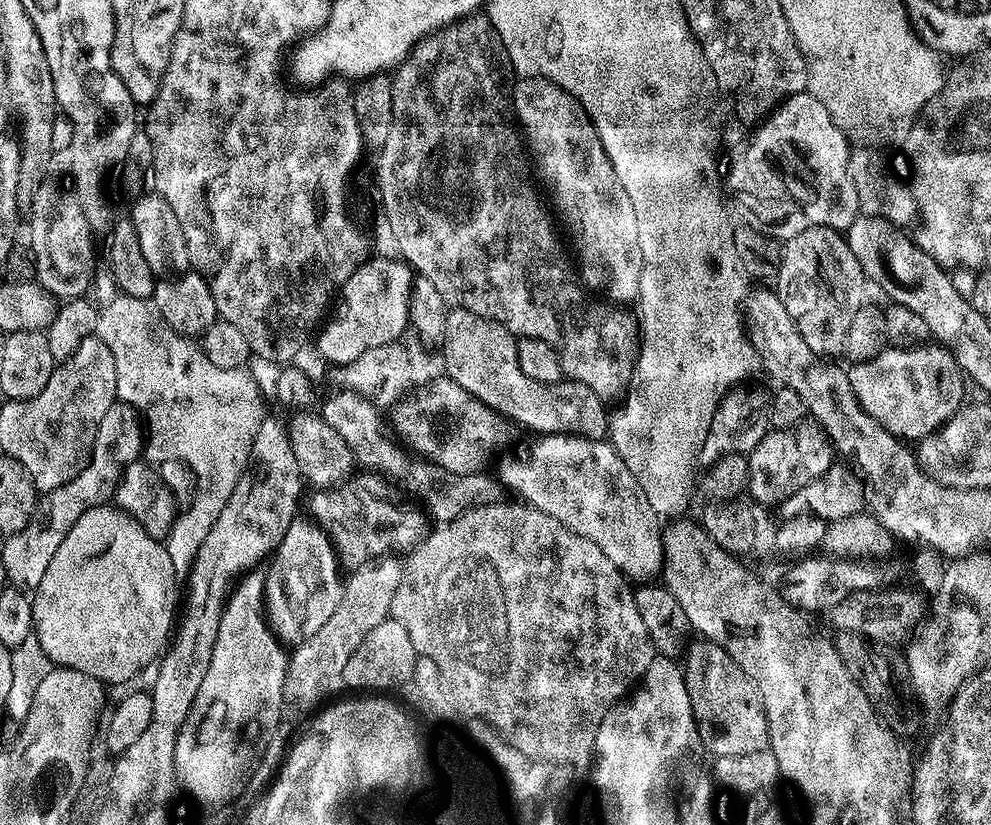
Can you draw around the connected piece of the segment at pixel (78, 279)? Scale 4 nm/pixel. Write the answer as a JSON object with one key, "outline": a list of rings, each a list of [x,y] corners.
{"outline":[[[45,182],[32,193],[32,248],[30,255],[35,279],[57,298],[80,298],[96,276],[96,244],[86,214],[77,208],[71,191],[63,192],[56,184]]]}

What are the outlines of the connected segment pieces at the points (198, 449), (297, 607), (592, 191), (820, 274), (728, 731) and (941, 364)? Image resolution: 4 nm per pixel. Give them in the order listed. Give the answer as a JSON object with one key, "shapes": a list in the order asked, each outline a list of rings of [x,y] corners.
{"shapes":[[[[116,294],[108,305],[100,308],[95,335],[100,336],[102,342],[106,342],[110,354],[114,354],[114,370],[118,374],[117,401],[135,409],[142,421],[146,433],[143,459],[153,466],[180,460],[196,475],[196,493],[190,505],[191,511],[196,513],[191,516],[188,510],[181,511],[166,537],[166,547],[174,570],[178,574],[191,573],[202,542],[206,542],[206,536],[210,530],[214,530],[218,516],[222,514],[226,502],[230,502],[230,494],[234,494],[234,486],[248,465],[254,434],[258,434],[258,426],[266,415],[260,388],[247,367],[214,366],[195,339],[178,335],[168,325],[152,300]]],[[[297,518],[292,521],[290,530],[286,530],[286,538],[277,546],[271,557],[272,566],[266,570],[265,599],[268,620],[272,630],[285,645],[301,644],[310,634],[316,633],[327,622],[330,614],[337,609],[342,599],[345,577],[341,574],[341,561],[331,535],[315,519],[303,520]]],[[[526,76],[517,81],[510,88],[510,108],[515,123],[522,129],[523,143],[532,145],[532,160],[540,167],[541,178],[552,187],[552,196],[556,199],[555,215],[558,220],[560,215],[559,223],[568,227],[568,236],[576,251],[575,263],[578,265],[581,285],[589,293],[601,292],[602,295],[609,296],[604,297],[609,301],[635,301],[640,295],[640,279],[644,269],[642,246],[638,246],[638,218],[634,214],[630,197],[626,190],[622,190],[622,182],[618,182],[618,174],[614,174],[614,166],[598,138],[596,127],[572,99],[572,95],[554,82],[541,76]]],[[[816,228],[813,233],[812,240],[806,233],[796,232],[783,241],[774,291],[808,349],[818,358],[836,358],[844,351],[850,321],[869,299],[870,281],[837,229]]],[[[696,638],[692,645],[687,645],[682,656],[682,671],[684,674],[685,692],[689,695],[690,706],[694,714],[696,729],[700,735],[700,743],[706,749],[712,751],[713,757],[722,755],[750,755],[758,751],[766,751],[768,747],[768,723],[762,702],[756,693],[756,687],[752,685],[743,670],[722,650],[722,646],[712,643],[710,640]]],[[[935,342],[915,348],[888,346],[874,358],[857,360],[851,367],[847,369],[850,386],[866,414],[905,442],[919,442],[938,431],[966,400],[964,373],[952,355]]]]}

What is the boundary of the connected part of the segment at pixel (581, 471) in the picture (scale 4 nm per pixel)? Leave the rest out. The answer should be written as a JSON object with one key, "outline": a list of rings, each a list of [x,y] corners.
{"outline":[[[544,434],[528,448],[528,453],[521,460],[504,460],[500,464],[500,476],[517,492],[523,503],[550,514],[562,526],[582,538],[590,538],[610,562],[625,577],[636,579],[636,582],[648,582],[661,569],[664,556],[662,545],[662,524],[655,512],[644,503],[640,488],[634,482],[626,462],[613,450],[607,439],[587,440],[581,436],[567,434]]]}

